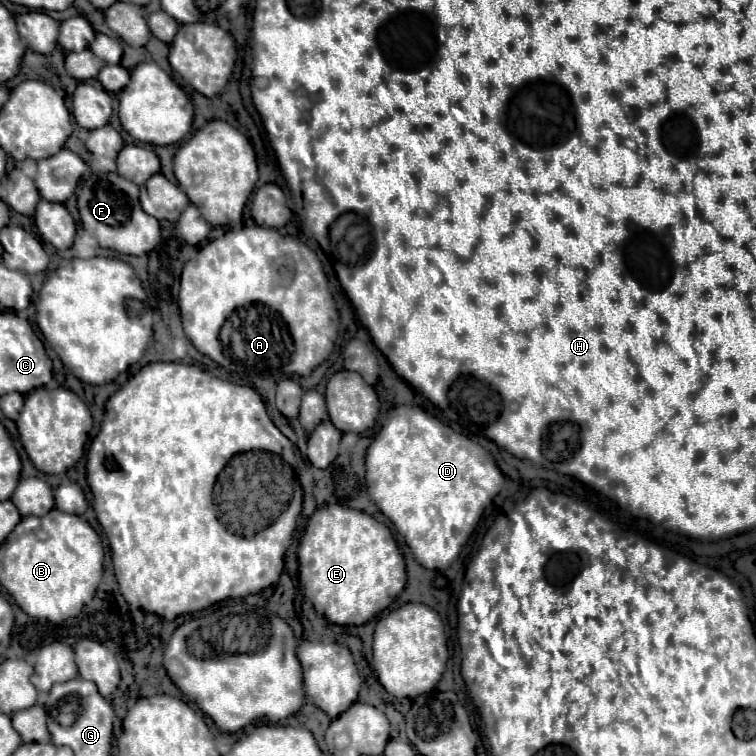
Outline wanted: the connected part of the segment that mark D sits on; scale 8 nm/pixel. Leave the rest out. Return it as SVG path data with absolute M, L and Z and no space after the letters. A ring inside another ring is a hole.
M401 405L401 407L397 407L397 409L391 411L389 421L383 425L383 429L377 433L377 437L373 439L373 443L371 443L369 449L367 449L365 469L367 469L367 493L369 493L369 497L377 503L377 507L381 509L381 513L395 525L397 533L405 539L405 543L407 543L409 549L413 551L417 563L421 563L421 565L427 567L427 569L437 569L437 571L445 571L445 569L457 559L461 547L467 543L469 535L473 533L475 525L479 523L479 519L481 519L485 507L487 507L487 505L493 501L493 497L501 491L503 481L505 481L505 477L503 477L503 473L499 471L499 467L495 465L495 459L491 457L491 453L485 451L479 443L471 441L471 439L465 437L465 435L455 433L449 425L445 425L445 423L441 423L439 419L427 415L423 409L415 409L415 407L409 407L409 405Z

